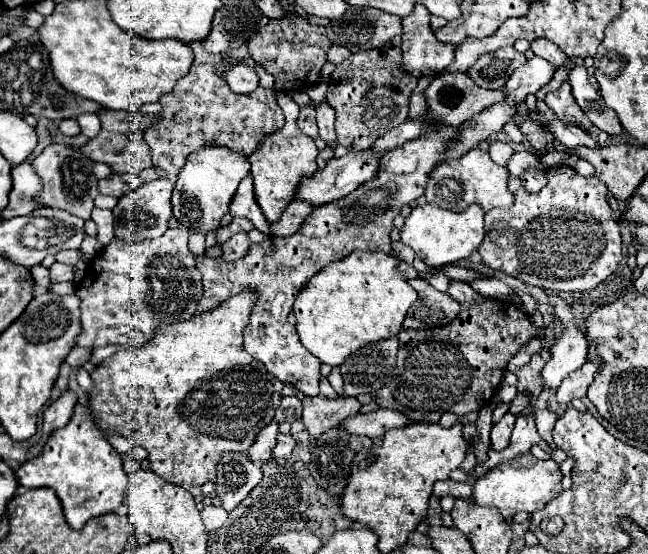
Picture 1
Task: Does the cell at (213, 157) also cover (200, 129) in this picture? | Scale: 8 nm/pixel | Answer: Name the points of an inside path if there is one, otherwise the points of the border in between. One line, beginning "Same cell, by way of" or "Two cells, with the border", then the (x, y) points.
Two cells, with the border (174, 180), (177, 179), (180, 170), (186, 164), (188, 156), (192, 152), (197, 152), (204, 148), (221, 146), (222, 148), (245, 154), (248, 157)

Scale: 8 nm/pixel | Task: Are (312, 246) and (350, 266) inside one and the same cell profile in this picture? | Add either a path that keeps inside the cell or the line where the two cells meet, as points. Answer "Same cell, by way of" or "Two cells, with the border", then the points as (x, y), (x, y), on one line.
Two cells, with the border (293, 312), (293, 305), (298, 294), (328, 264), (343, 260), (348, 254), (356, 250), (393, 254)

